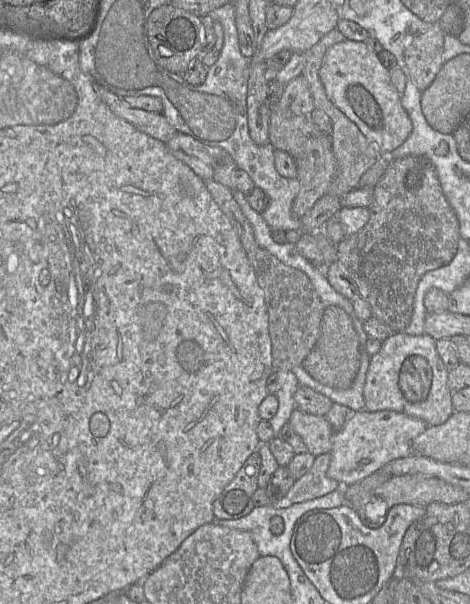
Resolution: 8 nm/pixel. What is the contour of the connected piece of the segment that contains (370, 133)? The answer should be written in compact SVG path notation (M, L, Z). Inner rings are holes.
M346 39L331 46L323 58L320 80L332 103L351 120L383 154L390 154L409 137L412 122L402 106L389 70L364 41Z

